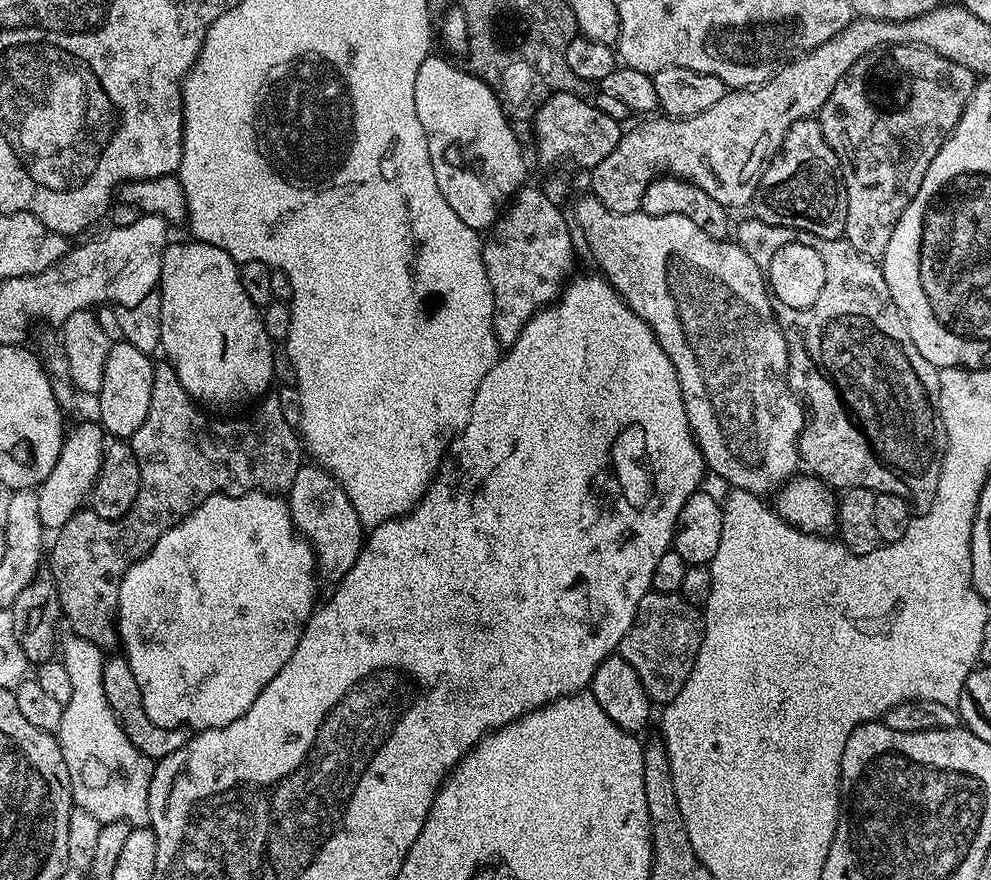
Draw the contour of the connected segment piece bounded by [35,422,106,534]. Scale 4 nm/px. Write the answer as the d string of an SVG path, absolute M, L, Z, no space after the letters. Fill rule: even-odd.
M80 422L77 428L67 429L64 445L58 454L58 462L54 462L54 470L35 489L38 498L38 518L49 533L59 533L60 529L70 522L74 513L81 511L83 502L91 493L92 484L96 481L98 470L102 466L106 433L99 423Z

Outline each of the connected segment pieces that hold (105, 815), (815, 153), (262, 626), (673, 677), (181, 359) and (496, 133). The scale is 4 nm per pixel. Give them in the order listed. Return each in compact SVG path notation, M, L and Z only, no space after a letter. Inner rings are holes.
M73 632L66 633L60 640L60 659L69 672L73 684L70 702L64 705L62 722L56 733L62 758L65 759L67 774L70 775L72 799L75 807L86 810L101 820L125 819L129 814L130 802L147 803L149 786L152 781L155 763L142 754L122 730L117 716L106 699L105 687L102 681L105 655L103 649Z
M809 118L794 122L780 143L780 150L768 161L750 208L755 219L797 228L818 238L839 240L846 226L846 186L834 150L826 142L819 119Z
M254 491L244 496L229 496L217 494L203 500L192 513L184 517L162 538L146 555L140 557L122 578L122 586L118 594L116 607L116 622L118 625L118 640L122 645L123 655L130 662L130 670L134 670L134 679L138 681L138 690L142 690L142 706L146 706L146 715L154 726L163 728L187 728L203 730L205 728L225 728L230 722L242 718L246 710L262 694L262 690L286 666L286 662L294 654L304 629L308 626L316 600L316 576L318 565L316 550L296 530L296 523L288 509L287 499L283 495L270 492Z
M649 590L642 598L642 602L638 602L638 614L634 618L626 638L622 638L618 652L619 655L626 658L626 662L630 662L630 666L634 666L634 674L638 674L638 678L642 678L642 686L646 690L648 699L657 705L668 706L671 705L674 698L678 698L678 690L682 690L682 686L686 686L686 678L690 678L690 670L694 666L696 655L702 646L703 637L704 618L697 605L674 592Z
M169 243L162 258L158 285L162 298L160 348L168 355L167 363L178 374L178 382L197 401L205 400L208 404L255 401L274 384L274 342L266 334L261 309L246 298L237 261L230 254L209 244L191 243Z
M429 54L422 66L418 66L418 78L414 78L414 110L418 110L418 122L422 122L422 130L426 134L430 162L434 166L438 190L442 190L442 198L450 202L450 210L454 210L466 226L477 230L491 229L512 197L526 184L524 156L520 153L516 132L511 128L510 117L498 102L492 87L471 71L463 72L450 61Z

